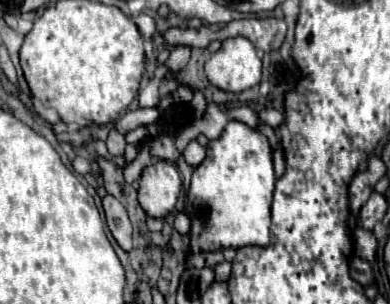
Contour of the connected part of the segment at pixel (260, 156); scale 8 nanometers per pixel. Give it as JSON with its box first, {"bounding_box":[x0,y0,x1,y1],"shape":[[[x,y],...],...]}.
{"bounding_box":[185,121,275,251],"shape":[[[229,121],[219,139],[209,141],[207,157],[193,171],[185,213],[191,219],[191,251],[269,245],[275,171],[267,139],[241,121]]]}

